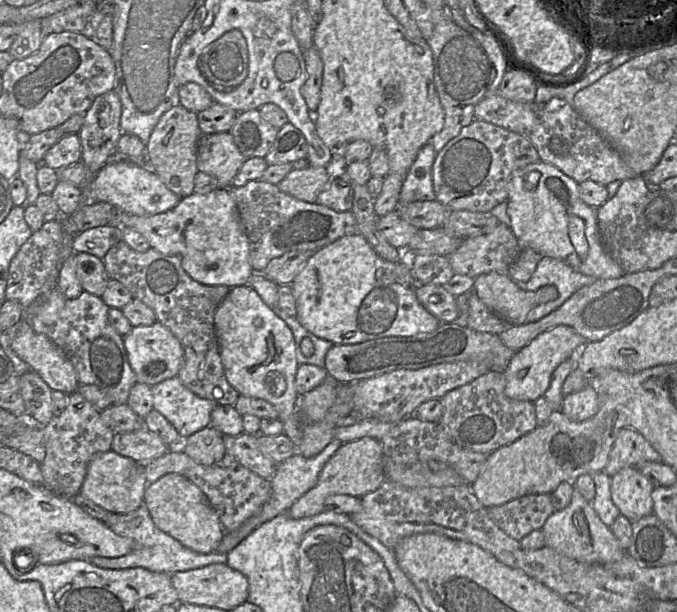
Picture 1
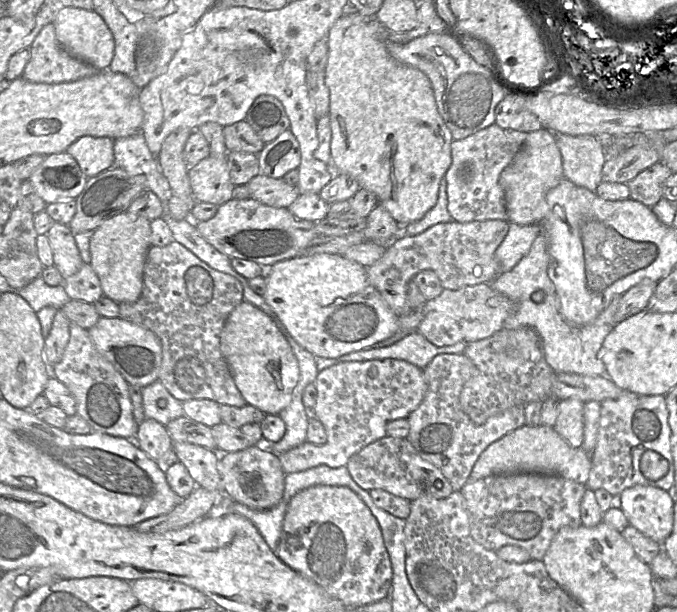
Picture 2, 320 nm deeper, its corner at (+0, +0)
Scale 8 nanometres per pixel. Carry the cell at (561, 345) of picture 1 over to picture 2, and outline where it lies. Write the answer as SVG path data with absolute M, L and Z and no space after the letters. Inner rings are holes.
M643 280L621 295L618 309L613 316L613 326L615 327L629 317L645 311L657 283L651 280Z

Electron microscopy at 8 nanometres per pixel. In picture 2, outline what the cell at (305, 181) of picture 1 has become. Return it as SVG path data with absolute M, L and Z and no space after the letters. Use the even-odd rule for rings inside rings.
M261 174L253 177L248 187L251 198L274 208L288 208L300 195L298 187L287 184L283 178L275 179Z

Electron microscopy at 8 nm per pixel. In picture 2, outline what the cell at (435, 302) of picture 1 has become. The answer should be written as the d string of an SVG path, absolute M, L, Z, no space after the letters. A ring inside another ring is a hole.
M496 219L437 223L417 235L397 239L376 263L366 268L368 281L397 316L410 312L407 285L421 271L433 270L444 289L458 290L491 283L500 274L495 251L505 238L508 228L508 221Z

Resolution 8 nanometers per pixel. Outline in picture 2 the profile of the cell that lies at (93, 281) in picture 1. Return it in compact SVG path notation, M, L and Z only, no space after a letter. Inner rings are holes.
M54 222L47 232L54 257L54 266L66 280L77 273L84 262L69 225Z

